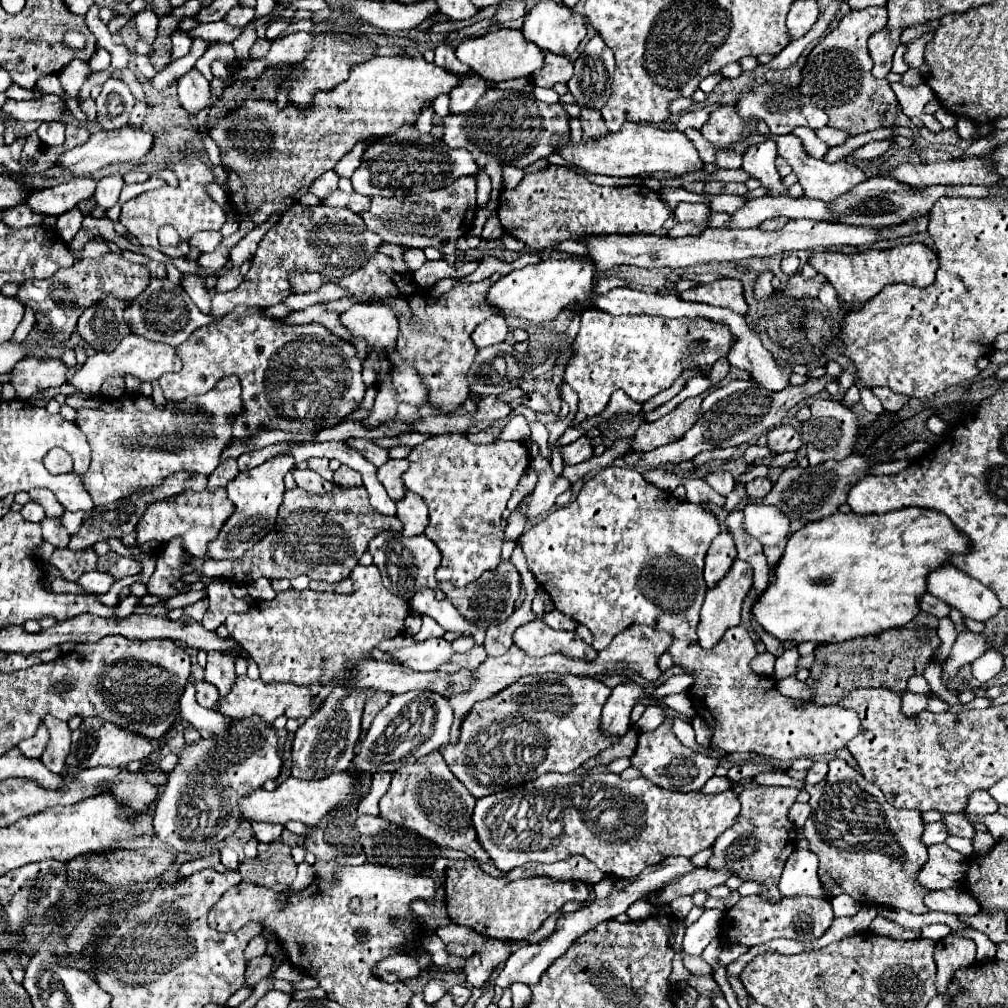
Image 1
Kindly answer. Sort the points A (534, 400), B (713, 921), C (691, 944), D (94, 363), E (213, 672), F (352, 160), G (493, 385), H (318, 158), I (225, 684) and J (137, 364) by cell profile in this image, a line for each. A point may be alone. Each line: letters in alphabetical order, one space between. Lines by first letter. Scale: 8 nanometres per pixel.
A
B C
D J
E I
F
G
H

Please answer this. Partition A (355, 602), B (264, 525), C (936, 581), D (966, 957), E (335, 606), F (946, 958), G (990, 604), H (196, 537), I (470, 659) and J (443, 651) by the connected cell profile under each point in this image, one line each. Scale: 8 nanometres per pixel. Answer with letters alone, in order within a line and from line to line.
A E
B
C G
D F
H
I
J

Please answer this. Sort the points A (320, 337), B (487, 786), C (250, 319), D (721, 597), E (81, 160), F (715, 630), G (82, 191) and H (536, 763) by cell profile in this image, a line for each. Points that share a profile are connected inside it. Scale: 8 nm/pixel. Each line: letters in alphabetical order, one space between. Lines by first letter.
A C
B H
D F
E
G

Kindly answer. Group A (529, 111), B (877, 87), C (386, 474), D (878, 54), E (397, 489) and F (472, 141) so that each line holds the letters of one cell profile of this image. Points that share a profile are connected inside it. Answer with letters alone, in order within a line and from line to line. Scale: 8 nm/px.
A F
B
C E
D

